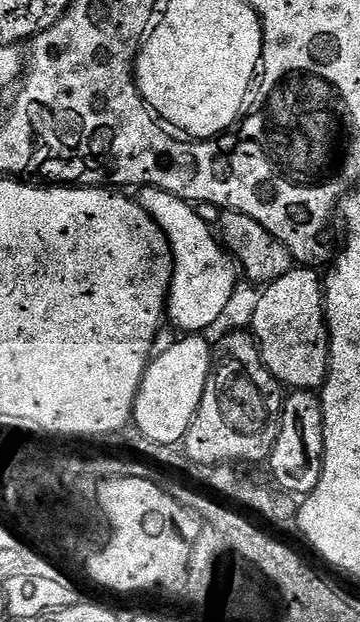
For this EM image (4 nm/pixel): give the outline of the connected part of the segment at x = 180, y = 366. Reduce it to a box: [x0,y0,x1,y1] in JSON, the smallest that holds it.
[131,335,213,445]

